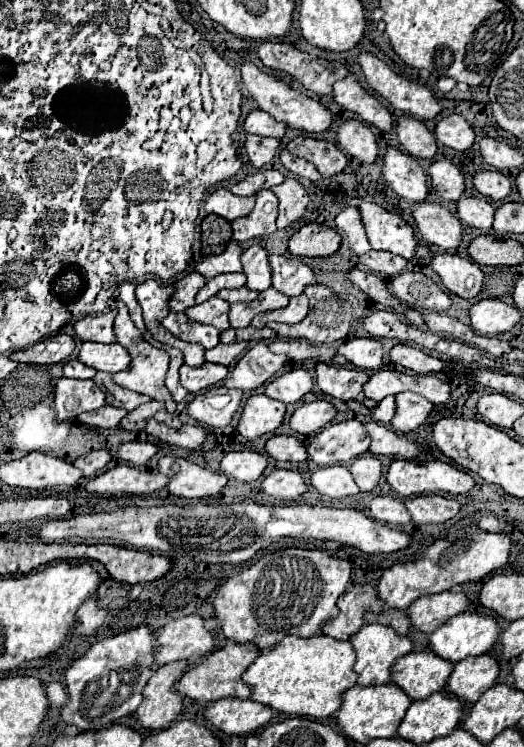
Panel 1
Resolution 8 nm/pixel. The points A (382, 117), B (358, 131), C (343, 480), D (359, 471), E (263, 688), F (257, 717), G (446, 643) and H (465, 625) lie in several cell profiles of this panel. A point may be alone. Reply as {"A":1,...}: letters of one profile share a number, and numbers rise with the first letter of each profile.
{"A":1,"B":2,"C":3,"D":4,"E":5,"F":6,"G":7,"H":7}

